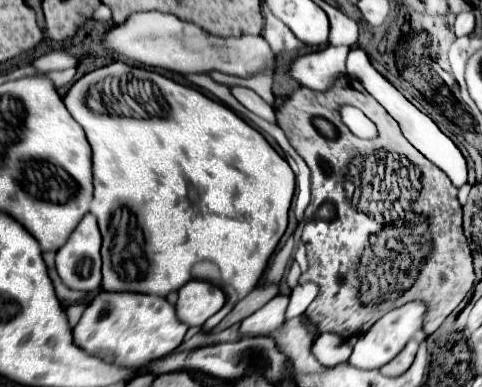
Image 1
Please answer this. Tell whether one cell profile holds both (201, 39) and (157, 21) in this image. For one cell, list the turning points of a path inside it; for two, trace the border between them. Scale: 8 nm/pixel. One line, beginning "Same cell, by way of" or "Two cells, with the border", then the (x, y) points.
Same cell, by way of (197, 39)

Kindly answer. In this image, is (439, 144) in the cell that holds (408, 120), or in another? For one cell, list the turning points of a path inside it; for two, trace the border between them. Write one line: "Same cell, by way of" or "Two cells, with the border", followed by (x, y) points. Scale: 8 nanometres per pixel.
Same cell, by way of (423, 132)

